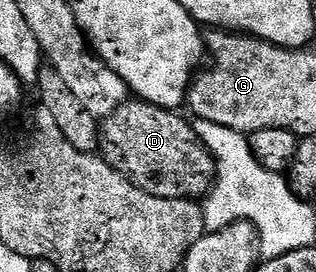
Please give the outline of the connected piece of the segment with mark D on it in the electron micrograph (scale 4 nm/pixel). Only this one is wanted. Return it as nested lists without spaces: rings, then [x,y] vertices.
[[[140,99],[123,102],[100,122],[100,156],[149,195],[184,201],[208,197],[217,179],[217,164],[181,115]]]

